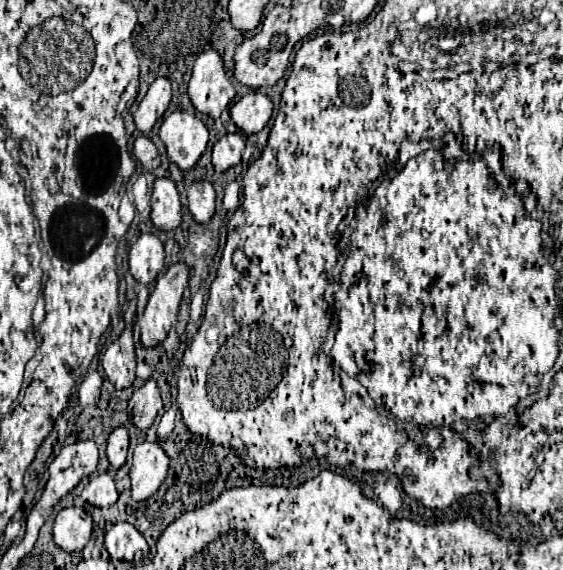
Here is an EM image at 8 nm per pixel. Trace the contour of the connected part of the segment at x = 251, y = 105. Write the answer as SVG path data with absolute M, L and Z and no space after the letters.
M249 92L231 108L231 120L243 134L257 134L271 118L273 104L263 92Z

